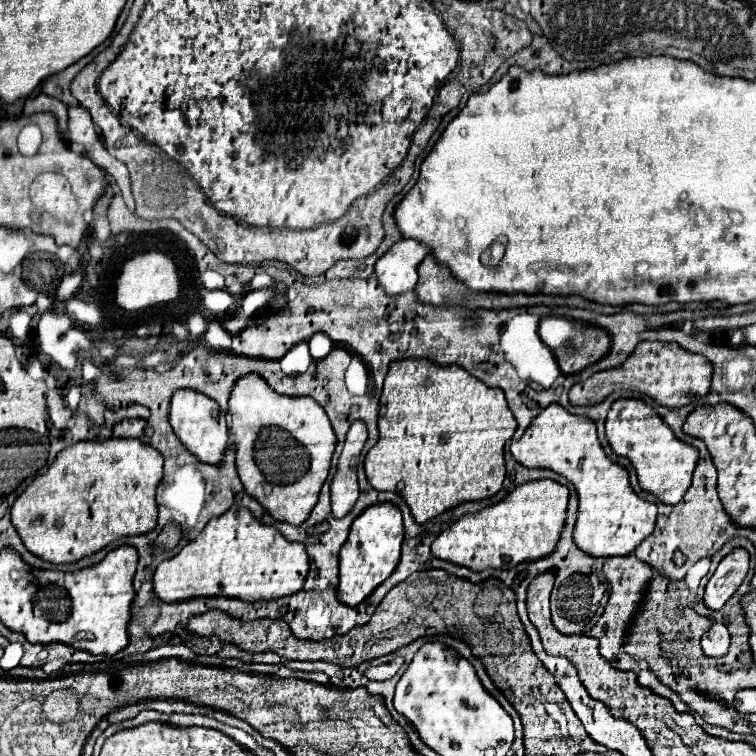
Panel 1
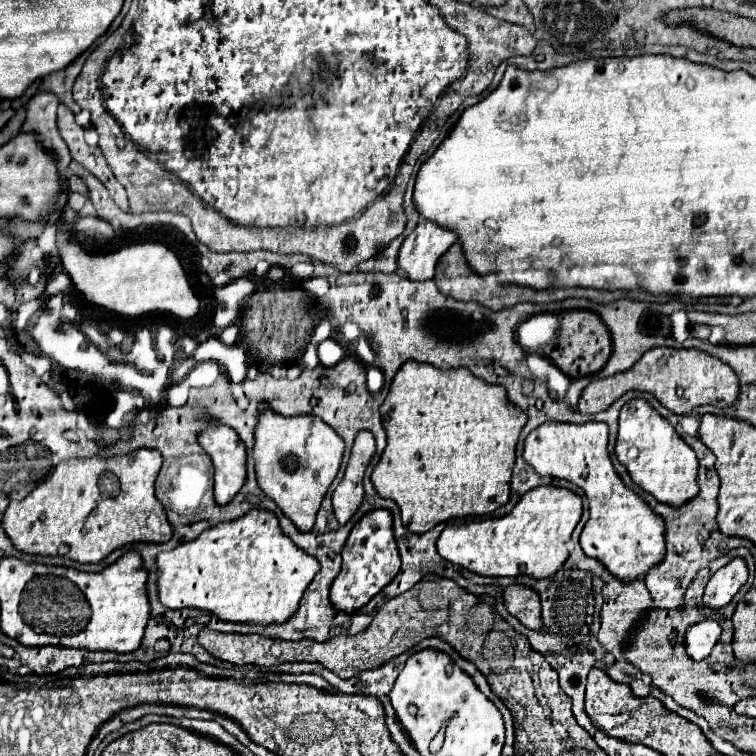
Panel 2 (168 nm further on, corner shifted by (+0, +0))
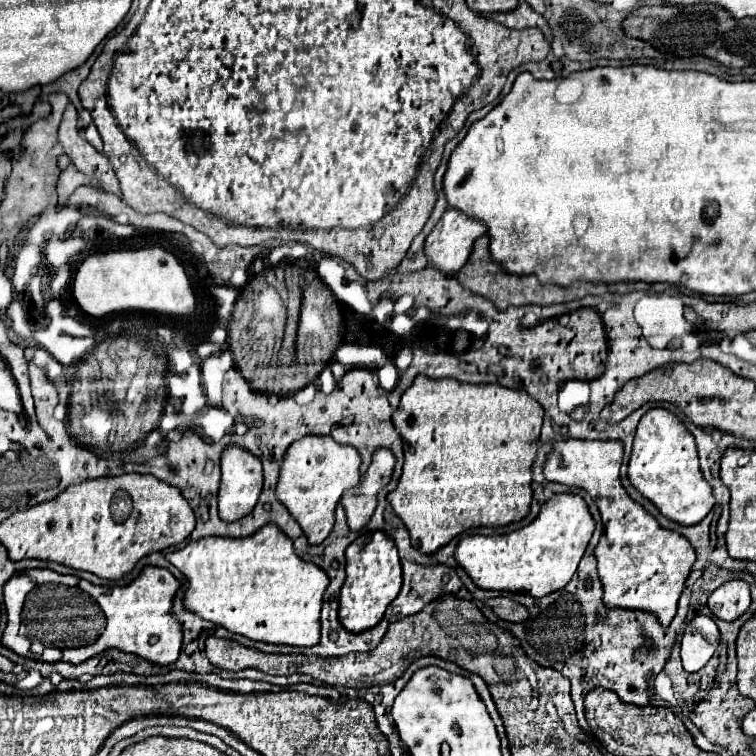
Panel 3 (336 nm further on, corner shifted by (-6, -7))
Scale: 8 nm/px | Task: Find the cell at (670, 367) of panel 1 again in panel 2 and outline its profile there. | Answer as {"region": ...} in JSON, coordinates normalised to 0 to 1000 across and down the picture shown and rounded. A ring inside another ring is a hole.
{"region":[[[873,458],[873,460],[857,463],[839,481],[839,487],[799,503],[780,505],[767,524],[765,542],[770,548],[788,548],[788,545],[804,542],[812,529],[817,529],[823,521],[833,516],[865,521],[873,529],[873,534],[889,542],[892,548],[910,548],[929,534],[944,534],[950,540],[960,540],[979,526],[979,508],[974,503],[974,492],[968,492],[963,481],[926,463],[907,463],[907,460],[892,463],[892,460]]]}

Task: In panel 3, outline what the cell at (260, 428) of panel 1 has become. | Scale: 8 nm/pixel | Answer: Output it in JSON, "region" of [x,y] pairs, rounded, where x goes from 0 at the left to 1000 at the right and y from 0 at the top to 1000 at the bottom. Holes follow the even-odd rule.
{"region":[[[405,575],[389,583],[373,604],[365,657],[394,689],[410,721],[426,718],[442,694],[442,673],[458,647],[476,639],[476,602],[468,591],[444,586],[439,578]]]}

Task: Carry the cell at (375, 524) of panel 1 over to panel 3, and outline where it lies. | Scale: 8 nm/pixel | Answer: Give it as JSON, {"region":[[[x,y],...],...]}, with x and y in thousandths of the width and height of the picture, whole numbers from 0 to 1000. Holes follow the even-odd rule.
{"region":[[[484,702],[458,726],[458,769],[450,779],[450,824],[466,835],[476,837],[495,829],[519,792],[532,776],[532,745],[526,739],[526,726],[508,702]]]}

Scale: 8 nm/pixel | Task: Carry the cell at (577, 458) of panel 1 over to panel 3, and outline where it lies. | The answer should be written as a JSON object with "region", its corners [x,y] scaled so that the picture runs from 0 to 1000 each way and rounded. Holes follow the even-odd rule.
{"region":[[[735,583],[730,586],[717,626],[725,636],[778,649],[794,673],[799,705],[786,734],[804,803],[849,806],[865,811],[873,824],[886,827],[921,734],[907,710],[873,697],[870,689],[828,652],[817,628],[823,599],[823,586],[817,583]]]}

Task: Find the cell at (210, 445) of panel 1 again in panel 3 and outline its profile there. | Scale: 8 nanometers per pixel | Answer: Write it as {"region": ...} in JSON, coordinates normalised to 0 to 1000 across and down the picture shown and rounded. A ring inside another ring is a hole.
{"region":[[[304,589],[294,597],[291,604],[291,623],[294,623],[294,636],[291,636],[291,649],[288,649],[288,679],[294,689],[315,689],[317,684],[328,681],[347,649],[347,612],[339,602],[331,597]]]}

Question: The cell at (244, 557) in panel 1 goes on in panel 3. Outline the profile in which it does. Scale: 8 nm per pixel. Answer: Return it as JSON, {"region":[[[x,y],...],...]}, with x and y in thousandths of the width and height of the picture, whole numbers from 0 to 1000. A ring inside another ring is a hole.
{"region":[[[354,692],[328,710],[272,710],[251,716],[243,726],[225,729],[220,739],[246,763],[246,808],[254,808],[267,819],[275,819],[307,837],[323,840],[336,848],[376,851],[392,856],[413,856],[421,851],[426,787],[437,766],[421,747],[402,742],[392,734],[386,713],[376,708],[368,697],[362,697],[362,692]]]}

